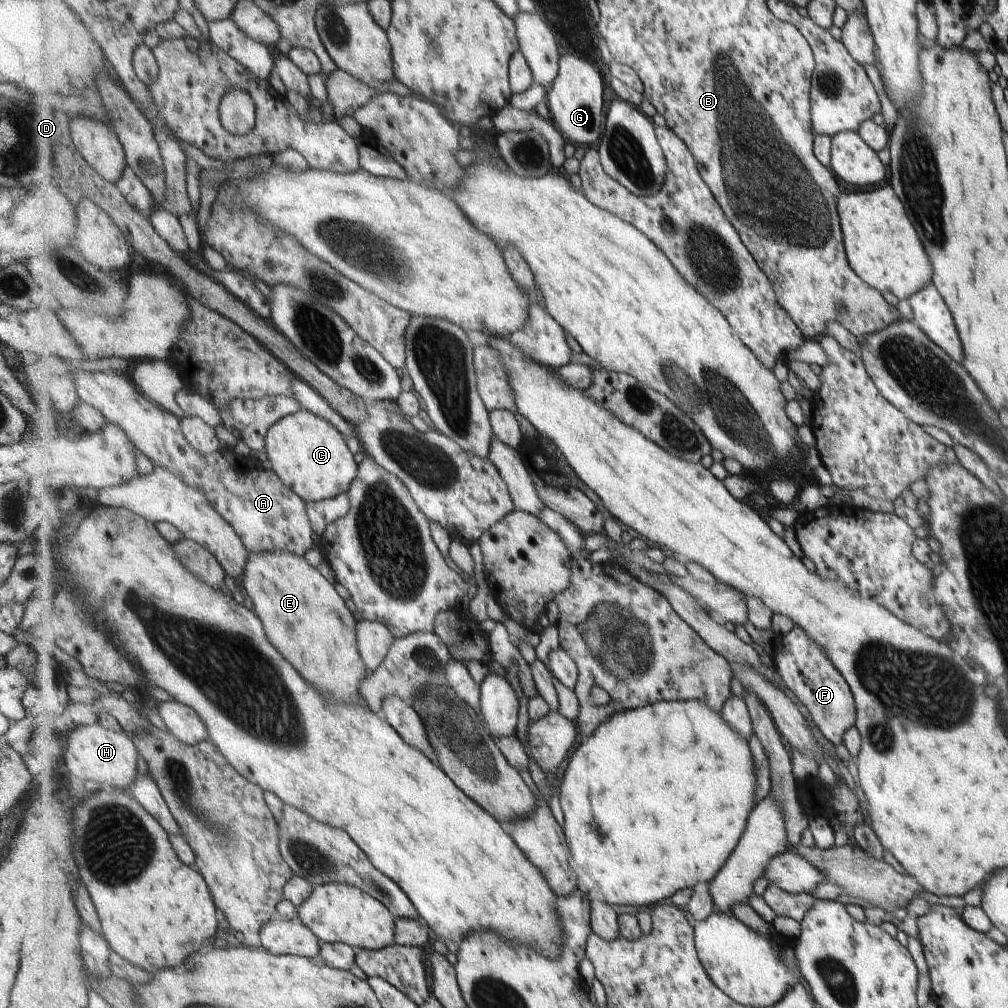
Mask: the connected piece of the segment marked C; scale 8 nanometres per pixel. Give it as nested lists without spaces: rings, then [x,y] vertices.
[[[305,409],[300,413],[278,420],[268,430],[265,437],[265,452],[267,464],[288,487],[291,487],[301,498],[306,499],[307,503],[330,501],[341,493],[347,493],[358,477],[360,465],[355,462],[353,452],[347,446],[346,438],[328,420]]]

